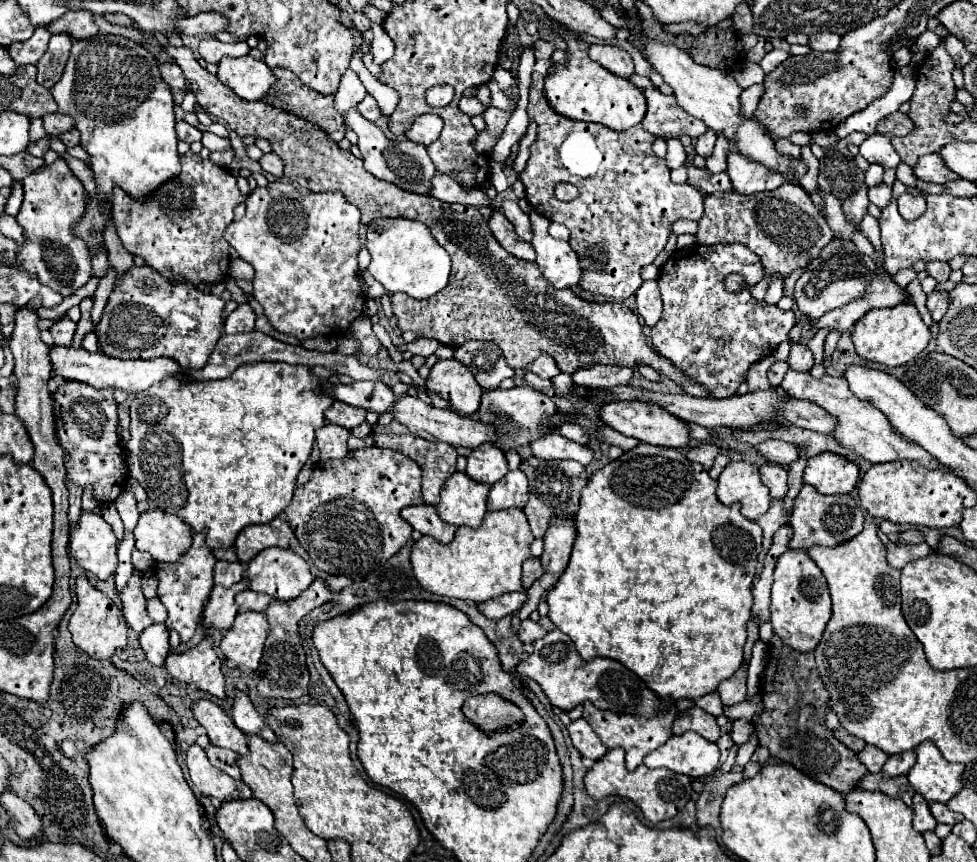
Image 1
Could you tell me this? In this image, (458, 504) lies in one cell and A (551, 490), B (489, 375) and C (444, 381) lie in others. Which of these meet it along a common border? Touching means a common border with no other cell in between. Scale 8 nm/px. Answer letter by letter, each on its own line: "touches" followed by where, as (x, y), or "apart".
A: apart
B: apart
C: apart

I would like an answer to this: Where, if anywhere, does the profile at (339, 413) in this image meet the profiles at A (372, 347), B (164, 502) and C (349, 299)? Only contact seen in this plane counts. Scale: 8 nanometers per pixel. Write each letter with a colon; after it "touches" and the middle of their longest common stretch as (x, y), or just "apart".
A: apart
B: touches (327, 409)
C: apart

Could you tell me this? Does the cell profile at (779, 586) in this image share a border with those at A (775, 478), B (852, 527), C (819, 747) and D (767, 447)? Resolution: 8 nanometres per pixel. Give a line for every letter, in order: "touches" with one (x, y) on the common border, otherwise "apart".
A: apart
B: touches (797, 548)
C: touches (791, 646)
D: apart

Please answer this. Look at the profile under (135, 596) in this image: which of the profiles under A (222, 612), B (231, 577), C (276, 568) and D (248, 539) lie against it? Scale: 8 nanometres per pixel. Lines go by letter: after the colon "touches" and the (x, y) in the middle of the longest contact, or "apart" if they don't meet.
A: apart
B: apart
C: apart
D: apart

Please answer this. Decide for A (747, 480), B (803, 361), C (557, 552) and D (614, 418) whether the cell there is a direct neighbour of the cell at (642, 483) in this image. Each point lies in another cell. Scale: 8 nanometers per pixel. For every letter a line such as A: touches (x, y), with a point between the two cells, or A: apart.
A: touches (731, 504)
B: apart
C: touches (572, 546)
D: touches (659, 445)

